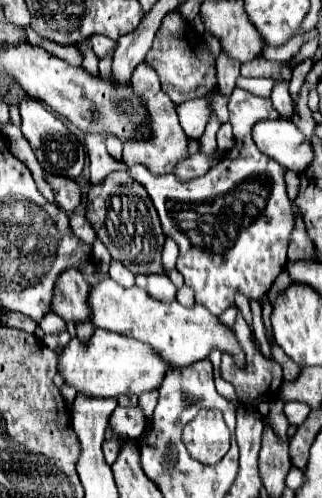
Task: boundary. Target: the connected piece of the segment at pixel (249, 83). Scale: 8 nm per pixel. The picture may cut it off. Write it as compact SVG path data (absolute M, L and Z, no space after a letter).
M239 78L237 80L237 86L253 92L257 96L269 98L271 96L271 88L273 88L273 82L275 80L271 80L271 78Z

